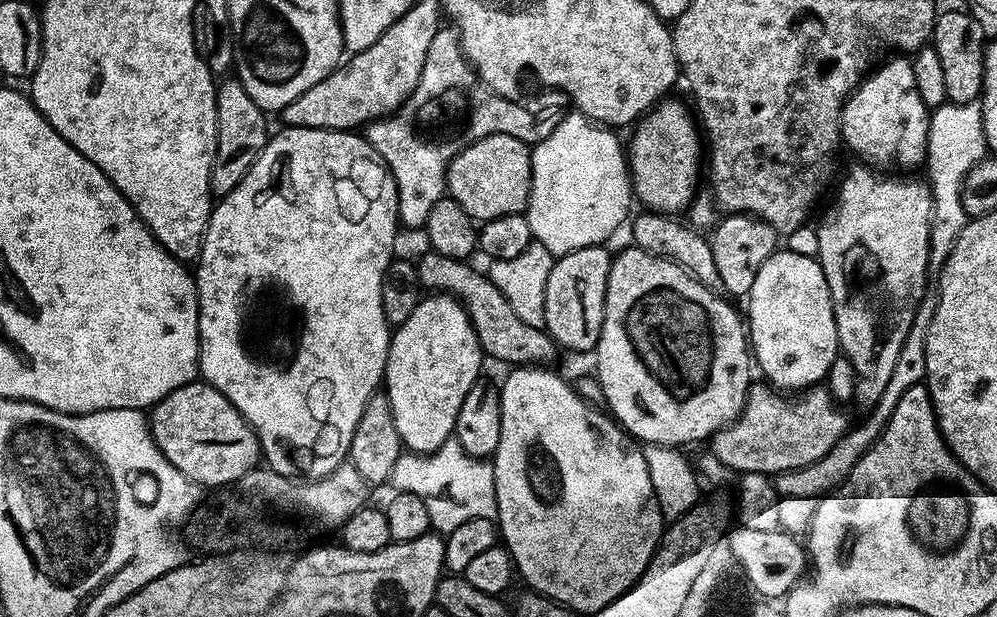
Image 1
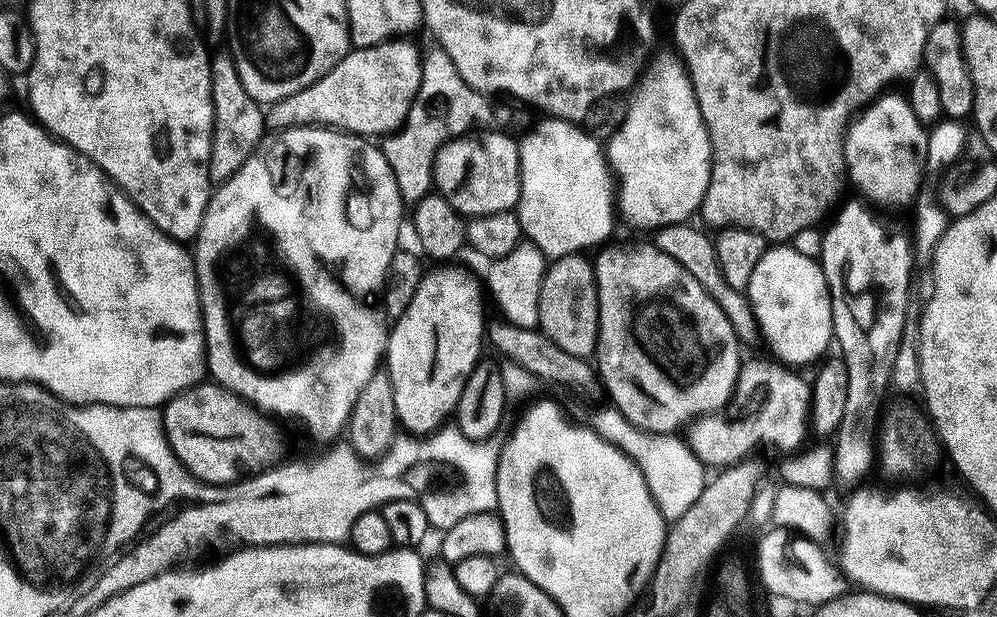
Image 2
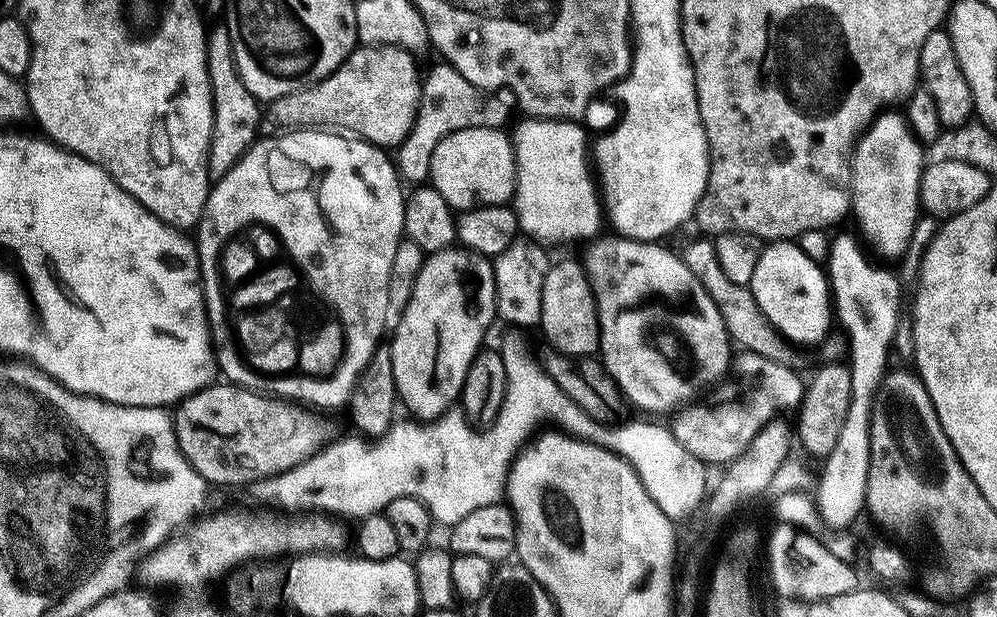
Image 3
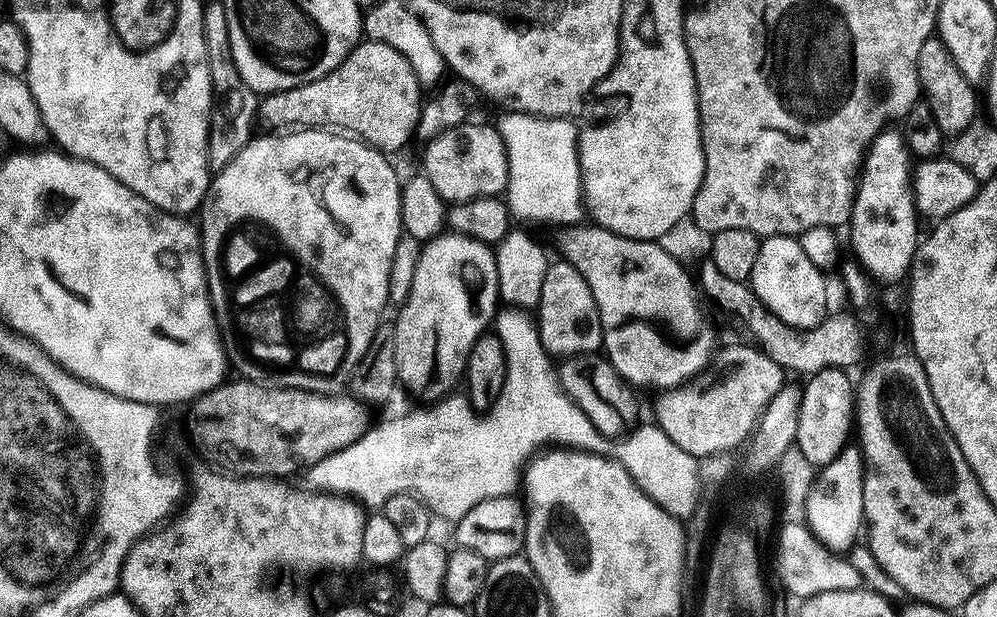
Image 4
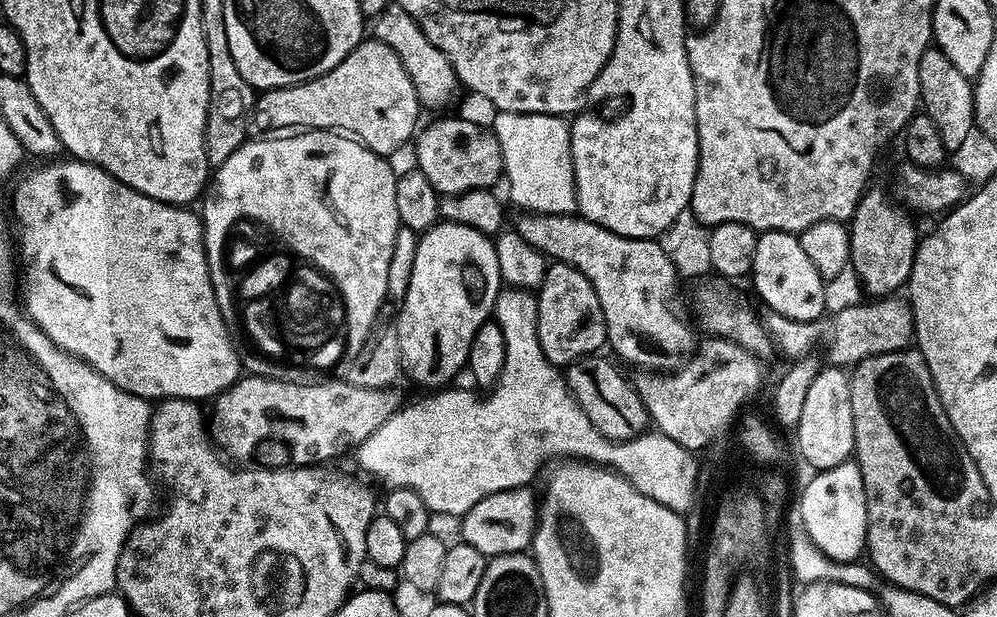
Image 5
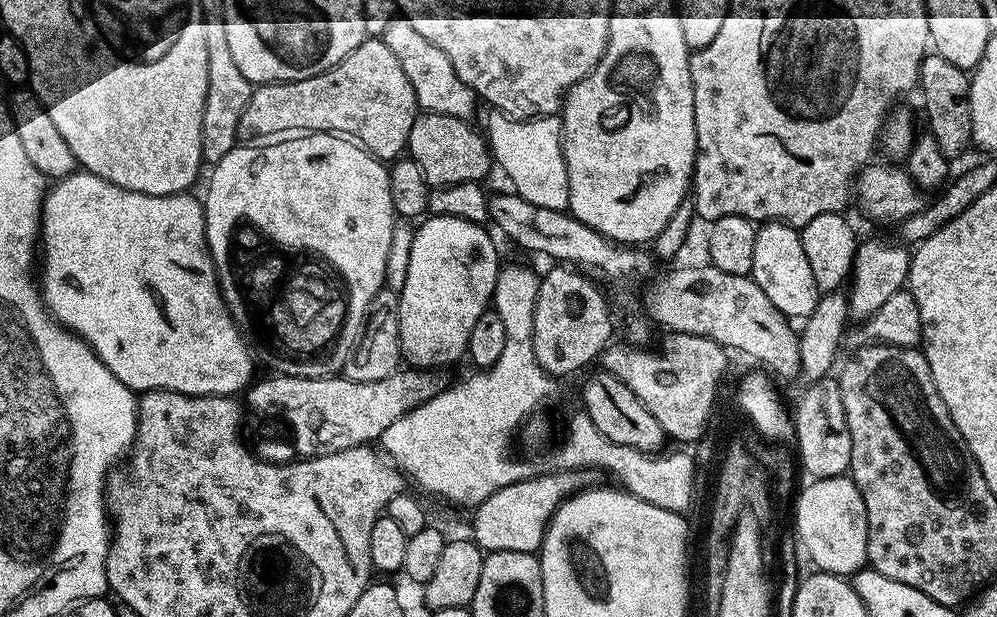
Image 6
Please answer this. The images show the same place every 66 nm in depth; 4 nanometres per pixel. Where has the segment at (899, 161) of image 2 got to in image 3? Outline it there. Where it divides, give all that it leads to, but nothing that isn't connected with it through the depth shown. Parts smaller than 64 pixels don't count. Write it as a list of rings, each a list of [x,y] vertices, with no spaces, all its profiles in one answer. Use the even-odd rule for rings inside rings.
[[[884,110],[864,129],[857,139],[850,157],[852,166],[852,207],[865,232],[876,240],[877,248],[888,256],[904,254],[915,232],[918,217],[922,212],[920,203],[920,179],[926,167],[926,148],[909,127],[907,119],[896,110]]]

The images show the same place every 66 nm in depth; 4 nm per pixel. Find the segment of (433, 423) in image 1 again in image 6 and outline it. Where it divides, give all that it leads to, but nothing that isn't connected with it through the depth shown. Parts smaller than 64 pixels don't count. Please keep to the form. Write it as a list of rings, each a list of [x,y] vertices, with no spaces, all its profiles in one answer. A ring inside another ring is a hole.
[[[429,215],[416,228],[414,246],[410,246],[410,270],[406,270],[406,282],[398,290],[400,355],[411,367],[444,370],[447,364],[454,363],[459,356],[467,353],[470,330],[474,330],[474,322],[478,322],[478,318],[489,311],[496,275],[502,267],[501,261],[496,261],[496,244],[488,237],[488,230],[462,218],[433,215]]]

